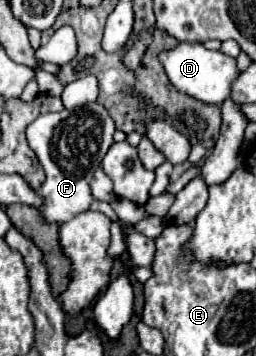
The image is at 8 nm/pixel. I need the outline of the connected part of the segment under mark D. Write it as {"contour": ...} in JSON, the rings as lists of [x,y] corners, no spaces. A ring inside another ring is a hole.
{"contour":[[[199,42],[179,44],[173,50],[161,52],[159,60],[167,72],[169,82],[179,92],[185,92],[187,96],[193,96],[205,104],[215,104],[215,106],[221,106],[229,98],[229,86],[239,74],[237,66],[235,66],[235,58],[223,54],[221,50],[207,50]]]}

